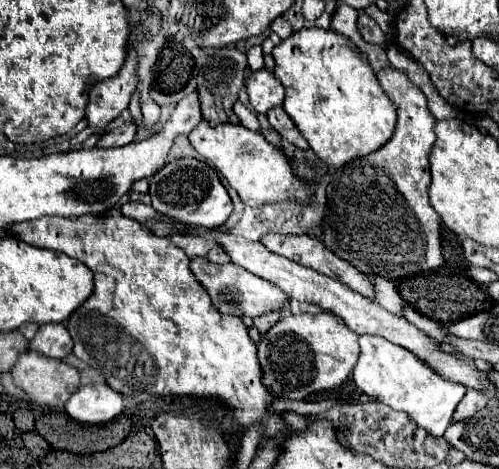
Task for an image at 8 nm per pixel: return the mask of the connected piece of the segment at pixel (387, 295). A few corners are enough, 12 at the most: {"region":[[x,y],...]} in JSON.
{"region":[[382,277],[376,283],[376,303],[396,315],[404,315],[396,285]]}

